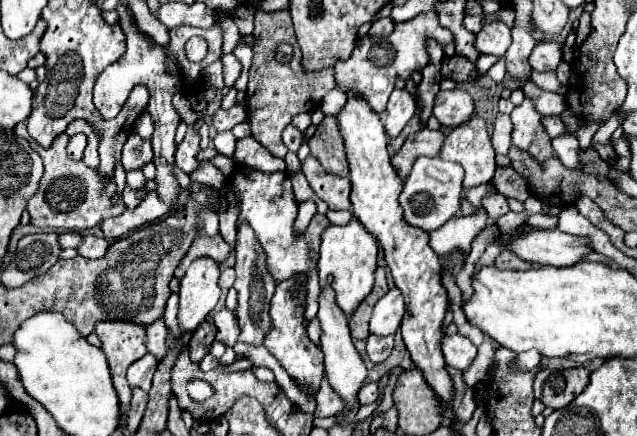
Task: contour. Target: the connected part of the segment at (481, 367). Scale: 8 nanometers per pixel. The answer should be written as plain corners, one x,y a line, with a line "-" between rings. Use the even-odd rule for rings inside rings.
489,337
483,339
483,343
479,345
479,353
475,357
475,361
471,363
471,367
467,367
463,371
463,379
469,387
473,387
475,383
483,381
489,377
489,369
491,369
491,363
493,363
493,355
495,355
495,349
493,349
493,343
489,341

